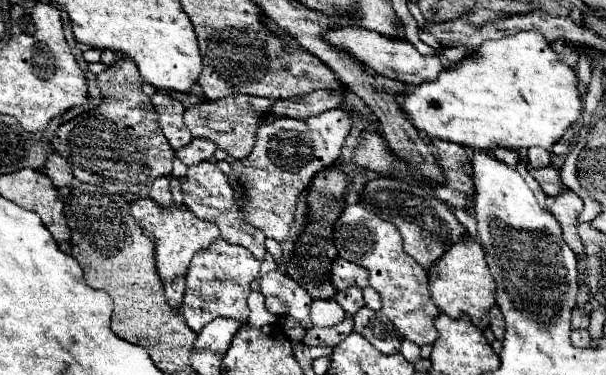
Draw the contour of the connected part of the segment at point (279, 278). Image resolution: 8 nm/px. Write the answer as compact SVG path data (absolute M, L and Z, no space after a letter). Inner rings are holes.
M274 271L274 273L264 275L260 281L260 291L264 295L276 295L276 297L284 299L288 305L288 315L294 317L298 323L302 323L306 331L314 327L310 321L312 297L294 279L288 279L286 273Z

